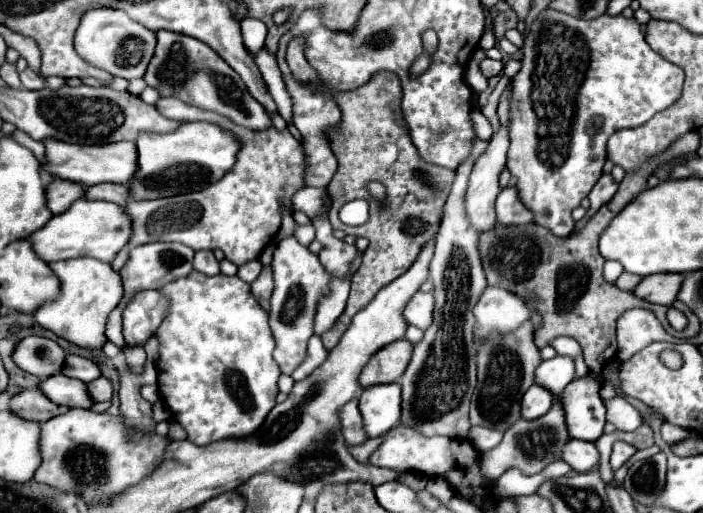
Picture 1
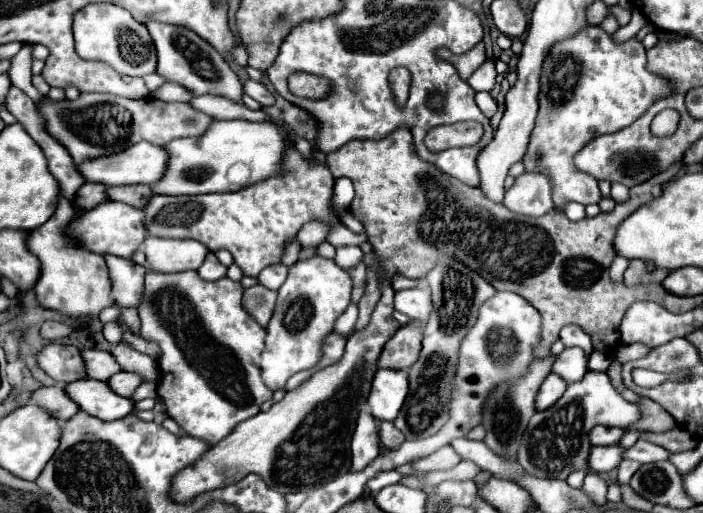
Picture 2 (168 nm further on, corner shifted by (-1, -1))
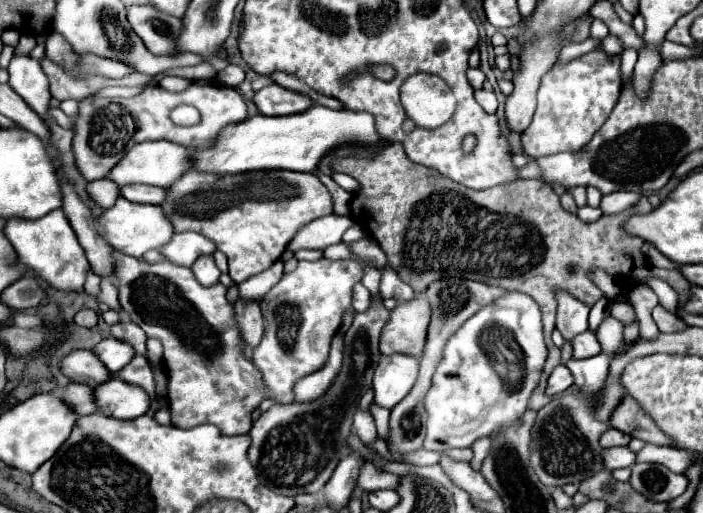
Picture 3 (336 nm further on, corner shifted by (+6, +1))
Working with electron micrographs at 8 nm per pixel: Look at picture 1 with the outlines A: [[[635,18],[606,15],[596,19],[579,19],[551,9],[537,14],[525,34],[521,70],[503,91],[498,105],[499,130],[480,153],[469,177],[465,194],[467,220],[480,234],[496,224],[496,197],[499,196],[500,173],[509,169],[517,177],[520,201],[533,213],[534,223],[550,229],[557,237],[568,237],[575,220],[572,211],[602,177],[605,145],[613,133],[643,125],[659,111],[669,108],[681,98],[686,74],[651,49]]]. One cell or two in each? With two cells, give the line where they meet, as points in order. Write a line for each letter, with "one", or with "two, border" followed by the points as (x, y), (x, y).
A: two, border (511, 83), (509, 145), (505, 163), (506, 167)

